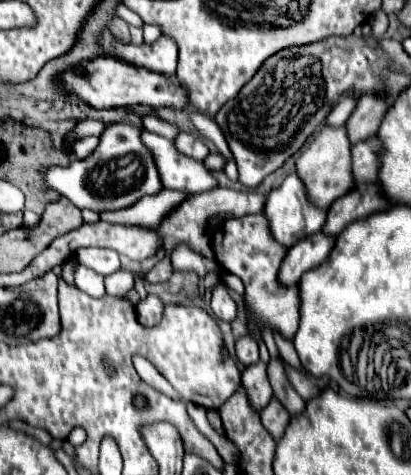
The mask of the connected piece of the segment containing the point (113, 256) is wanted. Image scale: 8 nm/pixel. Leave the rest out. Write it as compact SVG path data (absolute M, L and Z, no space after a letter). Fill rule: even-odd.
M87 247L87 249L79 249L77 253L77 261L93 271L97 271L99 275L107 277L115 271L119 271L119 253L111 251L111 249L99 249L99 247Z

